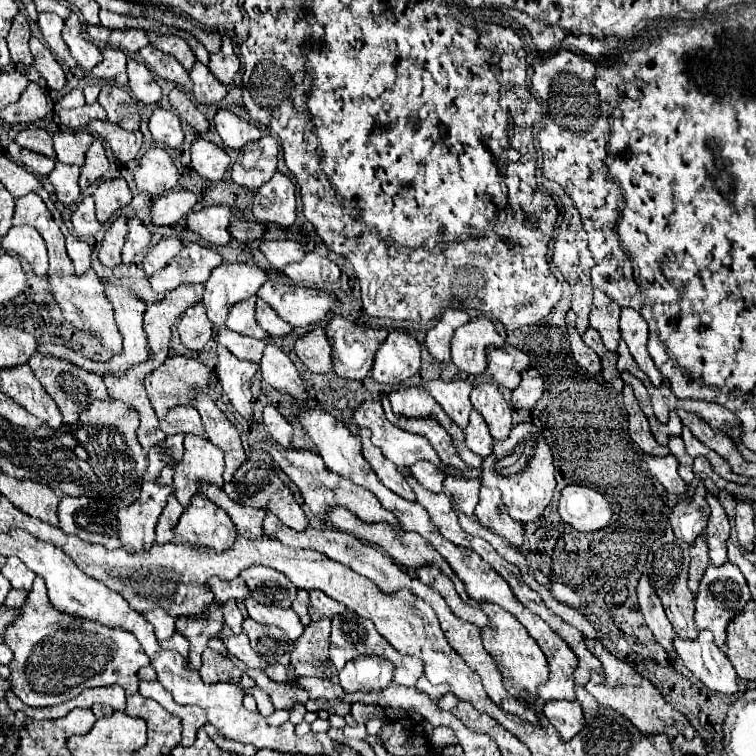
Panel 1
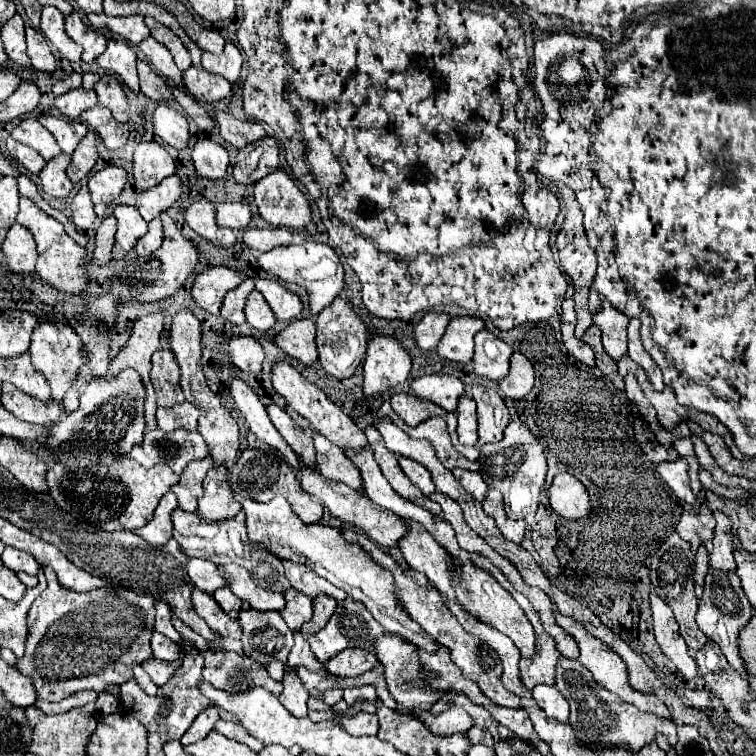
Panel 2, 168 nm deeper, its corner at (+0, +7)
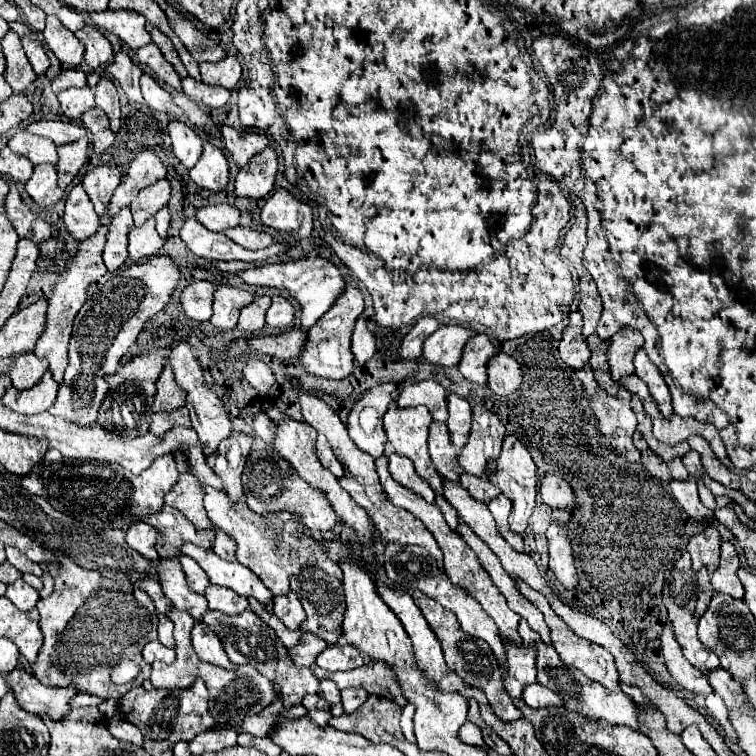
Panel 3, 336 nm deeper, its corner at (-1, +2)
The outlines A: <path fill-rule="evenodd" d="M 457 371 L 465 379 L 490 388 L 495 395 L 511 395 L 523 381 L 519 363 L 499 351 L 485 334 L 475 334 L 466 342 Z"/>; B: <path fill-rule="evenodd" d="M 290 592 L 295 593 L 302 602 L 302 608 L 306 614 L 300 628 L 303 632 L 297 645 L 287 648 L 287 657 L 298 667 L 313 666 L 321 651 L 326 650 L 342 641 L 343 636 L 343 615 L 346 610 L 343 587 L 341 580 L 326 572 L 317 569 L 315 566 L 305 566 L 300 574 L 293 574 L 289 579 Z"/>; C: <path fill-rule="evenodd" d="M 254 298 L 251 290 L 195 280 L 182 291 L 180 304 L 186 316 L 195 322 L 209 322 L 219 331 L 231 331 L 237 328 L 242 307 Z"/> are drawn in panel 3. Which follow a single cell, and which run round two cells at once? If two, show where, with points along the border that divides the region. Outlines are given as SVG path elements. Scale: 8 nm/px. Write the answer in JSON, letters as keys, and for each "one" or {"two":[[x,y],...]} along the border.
{"A":{"two":[[499,351],[487,361],[487,384]]},"B":{"two":[[303,632],[309,631],[315,634],[328,645]]},"C":{"two":[[215,285],[212,294],[212,314],[208,319],[209,321]]}}

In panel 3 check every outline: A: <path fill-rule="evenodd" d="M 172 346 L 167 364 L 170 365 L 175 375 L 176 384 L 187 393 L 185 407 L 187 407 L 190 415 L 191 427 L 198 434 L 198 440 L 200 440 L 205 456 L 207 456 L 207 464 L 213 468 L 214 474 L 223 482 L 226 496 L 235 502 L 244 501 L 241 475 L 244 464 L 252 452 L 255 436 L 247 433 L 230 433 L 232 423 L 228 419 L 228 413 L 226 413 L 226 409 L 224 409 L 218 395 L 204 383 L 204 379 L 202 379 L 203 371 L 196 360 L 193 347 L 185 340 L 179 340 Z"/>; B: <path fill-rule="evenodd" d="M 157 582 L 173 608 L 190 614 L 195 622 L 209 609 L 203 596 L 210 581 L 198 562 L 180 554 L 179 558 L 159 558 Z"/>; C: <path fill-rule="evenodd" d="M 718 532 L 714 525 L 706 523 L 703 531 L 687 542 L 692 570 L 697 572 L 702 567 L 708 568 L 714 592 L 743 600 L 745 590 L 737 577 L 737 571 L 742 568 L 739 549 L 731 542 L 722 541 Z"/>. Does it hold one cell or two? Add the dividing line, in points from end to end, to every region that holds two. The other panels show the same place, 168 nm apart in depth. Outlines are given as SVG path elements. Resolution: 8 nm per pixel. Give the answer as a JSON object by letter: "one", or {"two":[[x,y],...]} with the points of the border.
{"A":{"two":[[231,433],[217,446],[212,454],[207,456]]},"B":{"two":[[178,558],[177,561],[187,584],[195,592],[202,595]]},"C":{"two":[[721,540],[719,561],[717,566],[710,571]]}}

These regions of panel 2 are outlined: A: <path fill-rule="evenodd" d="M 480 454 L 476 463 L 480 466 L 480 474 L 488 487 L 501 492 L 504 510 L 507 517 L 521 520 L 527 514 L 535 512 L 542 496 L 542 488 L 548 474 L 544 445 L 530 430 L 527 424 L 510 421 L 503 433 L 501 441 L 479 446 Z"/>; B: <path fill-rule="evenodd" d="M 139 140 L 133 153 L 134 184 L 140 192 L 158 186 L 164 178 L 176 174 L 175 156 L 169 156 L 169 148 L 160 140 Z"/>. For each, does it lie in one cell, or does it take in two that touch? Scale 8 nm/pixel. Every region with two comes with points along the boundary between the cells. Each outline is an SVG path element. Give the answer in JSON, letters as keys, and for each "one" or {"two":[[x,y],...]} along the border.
{"A":"one","B":"one"}

